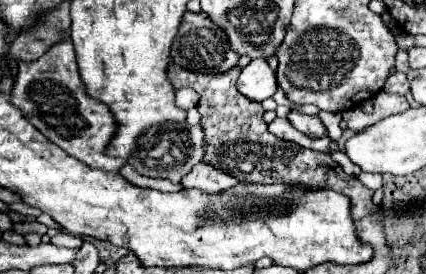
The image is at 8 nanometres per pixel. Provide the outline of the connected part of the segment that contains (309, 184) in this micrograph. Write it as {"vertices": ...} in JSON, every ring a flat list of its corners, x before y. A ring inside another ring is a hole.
{"vertices":[[175,64,169,68,169,80,173,88,189,86,193,88,201,100,197,110,201,114,201,126,205,130,207,150,203,162,235,176,239,182,257,182,257,184,295,184,303,188,333,188,335,192,347,194,353,204,353,218,361,220,363,216,381,216,383,208,373,204,373,190,365,188,357,178,347,176,337,162,331,160,329,154,317,150,305,150,293,142,279,140,267,130,263,120,263,108,259,102,245,98,237,90,237,76,239,66,231,68,229,72,219,74,197,74,185,68,177,68]]}

